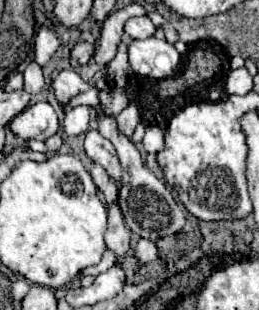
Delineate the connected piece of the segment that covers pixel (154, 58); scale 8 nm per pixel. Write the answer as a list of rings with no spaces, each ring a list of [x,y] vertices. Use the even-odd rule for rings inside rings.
[[[155,36],[145,38],[145,40],[133,40],[129,44],[129,64],[131,64],[133,72],[139,76],[163,80],[163,78],[171,78],[175,74],[175,70],[179,66],[179,52],[175,50],[173,44],[169,44],[167,40],[157,40]]]

